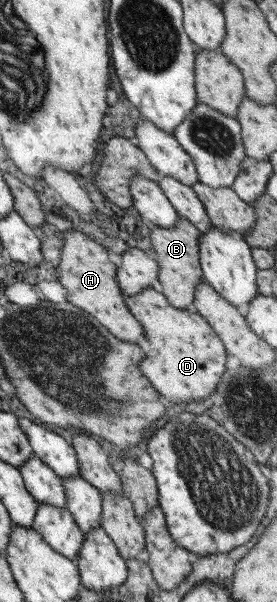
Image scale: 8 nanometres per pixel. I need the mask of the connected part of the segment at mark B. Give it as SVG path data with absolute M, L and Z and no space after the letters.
M178 218L174 228L163 229L155 226L149 227L149 240L153 246L150 254L155 259L159 270L157 279L163 290L161 294L173 307L185 309L192 304L196 287L203 282L201 267L199 267L198 239L202 236L195 226L187 220Z

